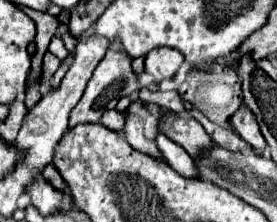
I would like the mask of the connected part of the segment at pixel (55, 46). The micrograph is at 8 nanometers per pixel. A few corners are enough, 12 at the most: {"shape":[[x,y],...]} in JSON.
{"shape":[[56,36],[51,39],[48,50],[61,62],[68,55],[63,40]]}

